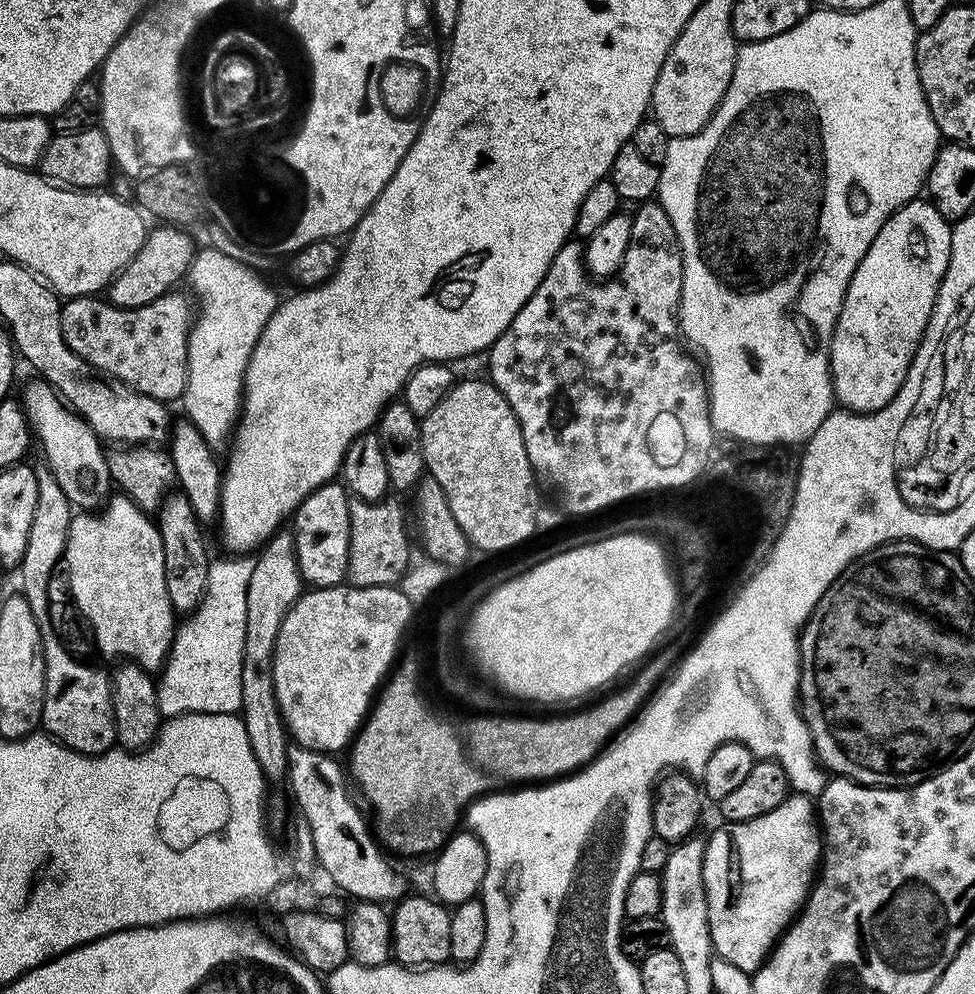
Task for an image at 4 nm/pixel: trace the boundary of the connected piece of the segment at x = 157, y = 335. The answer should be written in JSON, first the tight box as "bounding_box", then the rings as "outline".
{"bounding_box":[60,290,194,401],"outline":[[[173,290],[137,308],[117,308],[95,295],[65,299],[60,310],[62,338],[95,371],[121,380],[142,396],[179,401],[188,377],[188,332],[194,319],[193,301],[185,296]]]}

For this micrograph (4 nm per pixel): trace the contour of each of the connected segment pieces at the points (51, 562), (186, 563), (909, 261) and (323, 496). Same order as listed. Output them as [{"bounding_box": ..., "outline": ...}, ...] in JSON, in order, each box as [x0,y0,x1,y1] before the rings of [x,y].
[{"bounding_box":[18,466,74,621],"outline":[[[46,466],[36,468],[38,482],[38,506],[34,506],[34,523],[30,526],[30,542],[26,546],[26,554],[18,569],[22,594],[30,602],[30,610],[34,610],[34,618],[47,621],[48,616],[48,583],[52,580],[52,571],[58,568],[64,555],[66,538],[70,530],[70,522],[74,515],[72,504],[62,494],[62,486],[54,478],[54,474]]]},{"bounding_box":[157,490,210,614],"outline":[[[179,490],[169,491],[160,503],[157,517],[157,527],[162,538],[162,550],[164,551],[164,573],[166,574],[166,594],[170,594],[170,602],[177,613],[191,614],[199,606],[207,588],[207,572],[210,563],[208,548],[204,545],[204,536],[200,533],[201,521],[197,520],[190,502]]]},{"bounding_box":[828,198,952,412],"outline":[[[924,198],[903,204],[885,222],[882,230],[878,230],[878,238],[870,242],[870,250],[866,250],[862,262],[858,262],[858,270],[854,270],[854,278],[850,278],[842,310],[832,331],[828,365],[832,371],[834,400],[841,409],[877,412],[891,402],[894,394],[898,394],[930,322],[936,295],[950,262],[951,245],[952,224]]]},{"bounding_box":[290,482,350,588],"outline":[[[329,482],[318,486],[296,507],[290,524],[296,542],[296,561],[300,578],[312,588],[334,588],[345,583],[350,554],[350,493],[343,483]]]}]

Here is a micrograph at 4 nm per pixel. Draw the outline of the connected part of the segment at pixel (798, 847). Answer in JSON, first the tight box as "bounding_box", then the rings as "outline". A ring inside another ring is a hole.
{"bounding_box":[704,794,822,974],"outline":[[[789,794],[781,804],[774,806],[774,810],[770,810],[770,814],[762,814],[758,818],[747,820],[746,822],[738,822],[737,824],[724,822],[719,826],[721,828],[712,837],[707,837],[704,846],[704,893],[708,903],[708,925],[710,926],[712,947],[715,955],[726,958],[734,966],[738,966],[738,970],[755,974],[762,967],[765,960],[768,959],[772,949],[776,947],[777,940],[784,935],[788,925],[796,919],[798,913],[803,909],[804,902],[807,900],[809,891],[814,883],[818,865],[822,860],[822,833],[818,827],[818,812],[809,797],[803,794]]]}

